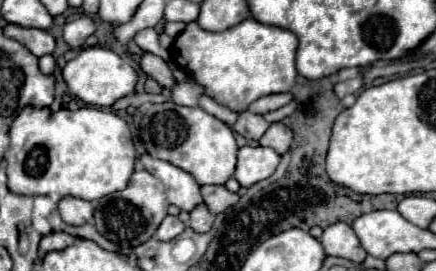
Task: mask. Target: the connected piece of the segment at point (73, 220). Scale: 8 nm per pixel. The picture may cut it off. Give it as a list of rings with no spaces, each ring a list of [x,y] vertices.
[[[62,198],[58,202],[58,212],[62,216],[62,220],[70,226],[82,226],[92,222],[92,204],[86,200],[78,200],[78,198]]]

